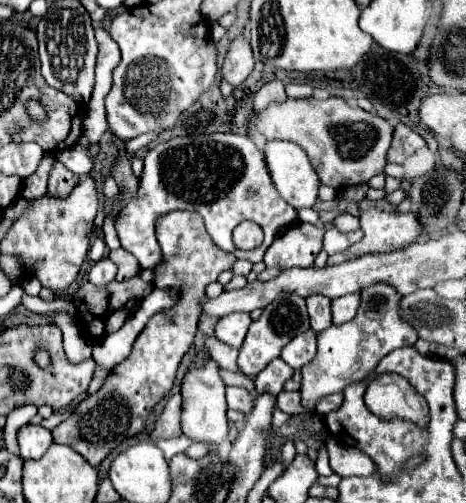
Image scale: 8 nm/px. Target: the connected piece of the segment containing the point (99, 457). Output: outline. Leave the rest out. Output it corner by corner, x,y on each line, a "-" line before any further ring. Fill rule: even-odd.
172,210
160,216
160,220
156,220
156,238
162,248
162,260
154,268
152,282
156,288
176,290
178,302
148,320
144,330
138,334
128,360
110,372
106,386
92,396
90,402
82,402
76,414
52,430
56,444
74,448
92,466
98,466
126,438
142,432
150,410
172,390
180,360
194,340
204,300
208,300
206,286
217,281
219,274
232,268
236,262
232,254
212,244
212,238
208,238
204,220
198,216
198,212

